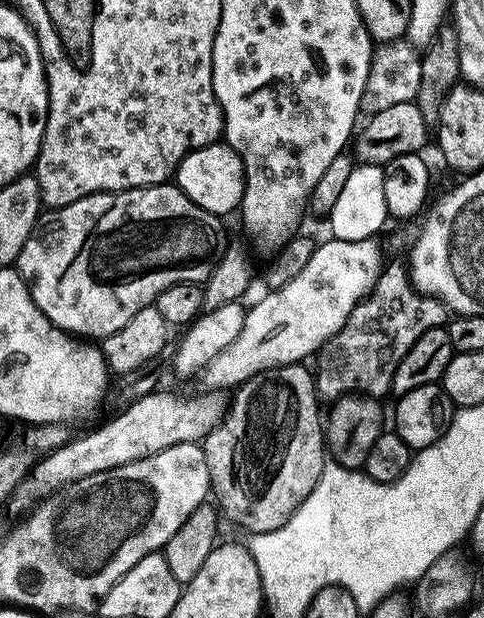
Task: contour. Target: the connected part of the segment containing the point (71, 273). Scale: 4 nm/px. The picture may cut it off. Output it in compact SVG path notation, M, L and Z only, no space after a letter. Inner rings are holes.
M173 182L127 191L102 191L72 205L50 209L41 216L34 234L20 249L16 270L30 287L30 296L62 331L86 341L101 341L124 329L140 309L151 306L168 285L205 284L228 246L222 236L223 220L200 209Z

